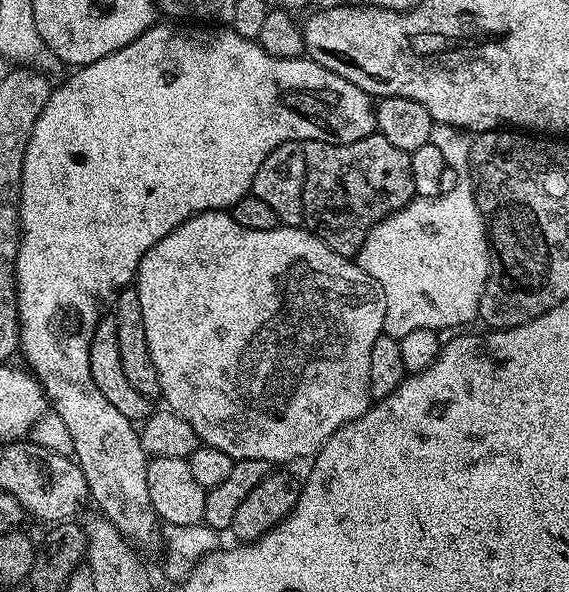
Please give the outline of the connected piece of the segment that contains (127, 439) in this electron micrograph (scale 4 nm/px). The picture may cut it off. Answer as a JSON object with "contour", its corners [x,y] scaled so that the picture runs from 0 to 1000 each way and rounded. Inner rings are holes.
{"contour":[[[288,41],[295,42],[265,42],[255,56],[243,59],[243,66],[236,66],[236,73],[221,73],[221,79],[200,86],[200,93],[186,93],[186,100],[139,111],[121,137],[107,135],[107,144],[100,142],[93,149],[81,181],[74,181],[74,194],[67,194],[67,208],[60,208],[53,242],[46,242],[35,311],[35,416],[28,432],[28,524],[35,534],[33,595],[39,603],[42,596],[44,606],[49,608],[47,622],[77,655],[77,669],[88,679],[90,696],[100,698],[109,715],[116,715],[116,723],[123,726],[118,743],[127,750],[130,775],[144,789],[144,802],[151,802],[156,841],[163,848],[169,845],[179,872],[200,883],[200,890],[207,890],[214,905],[223,907],[246,931],[255,931],[253,927],[264,926],[278,914],[278,875],[264,850],[264,823],[257,823],[257,796],[264,772],[253,764],[241,720],[186,676],[186,667],[179,667],[179,660],[172,660],[172,652],[165,649],[165,633],[158,633],[158,573],[179,534],[176,502],[195,503],[213,488],[227,486],[234,480],[239,453],[250,444],[250,431],[257,431],[257,424],[264,424],[271,410],[299,397],[306,383],[313,383],[344,360],[406,355],[411,343],[438,331],[446,296],[453,296],[460,269],[467,269],[467,262],[482,255],[482,248],[504,238],[578,238],[596,245],[629,242],[629,235],[643,235],[661,223],[656,166],[622,147],[622,140],[601,133],[601,127],[578,123],[573,113],[540,95],[489,100],[469,90],[455,69],[418,59],[406,46]]]}

